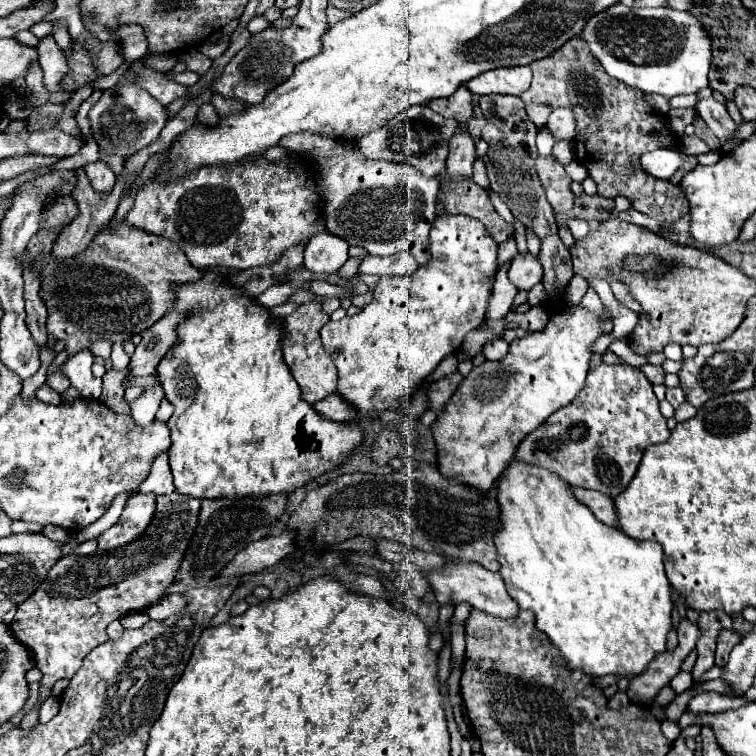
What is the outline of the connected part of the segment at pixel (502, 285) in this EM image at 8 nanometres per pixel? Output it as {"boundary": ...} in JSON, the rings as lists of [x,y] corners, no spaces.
{"boundary":[[[502,264],[496,274],[494,290],[489,300],[487,320],[500,320],[510,310],[514,298],[518,293],[517,288],[508,279],[508,269],[510,264]]]}

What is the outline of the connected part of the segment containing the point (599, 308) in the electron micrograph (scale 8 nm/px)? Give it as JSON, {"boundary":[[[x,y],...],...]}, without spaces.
{"boundary":[[[589,288],[586,294],[583,296],[580,305],[587,310],[594,312],[595,314],[602,314],[604,312],[604,306],[593,288]]]}

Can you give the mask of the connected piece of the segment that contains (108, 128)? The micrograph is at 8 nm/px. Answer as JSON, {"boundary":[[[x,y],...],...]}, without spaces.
{"boundary":[[[136,84],[132,86],[114,86],[102,92],[100,100],[92,106],[90,110],[90,124],[92,124],[92,132],[94,138],[98,140],[100,148],[106,154],[118,154],[118,156],[132,156],[138,150],[142,150],[144,146],[152,144],[160,130],[164,128],[168,116],[166,116],[166,108],[152,98],[146,90],[136,88]]]}

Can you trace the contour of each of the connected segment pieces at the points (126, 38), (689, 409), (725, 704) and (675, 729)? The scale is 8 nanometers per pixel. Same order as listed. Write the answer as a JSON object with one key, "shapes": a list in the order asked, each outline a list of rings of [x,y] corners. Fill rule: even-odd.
{"shapes":[[[[120,26],[116,30],[118,38],[122,40],[122,52],[124,52],[124,62],[134,62],[134,60],[140,60],[146,56],[148,52],[148,44],[146,44],[146,38],[144,38],[144,32],[140,26]]],[[[684,402],[680,408],[676,408],[676,414],[674,414],[676,422],[686,422],[686,420],[690,420],[694,416],[696,416],[696,408],[692,404],[688,404],[688,402]]],[[[701,692],[693,697],[688,705],[687,711],[692,715],[703,712],[720,712],[729,709],[738,709],[748,703],[745,696],[728,697],[716,692]]],[[[666,720],[661,723],[661,731],[670,742],[674,742],[679,737],[681,729],[677,723]]]]}

